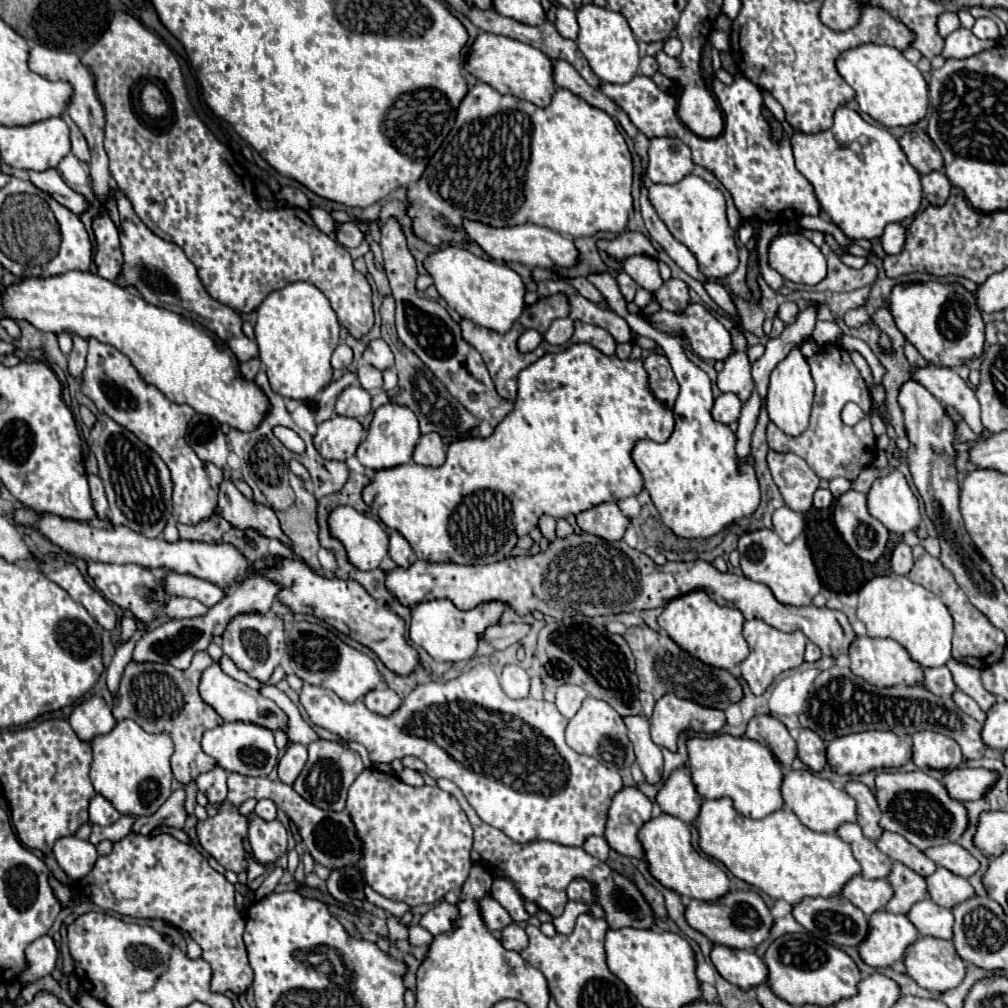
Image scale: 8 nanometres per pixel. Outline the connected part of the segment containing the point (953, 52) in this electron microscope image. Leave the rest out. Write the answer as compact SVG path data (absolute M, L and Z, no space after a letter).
M960 27L956 29L954 33L950 33L944 41L944 51L942 51L942 57L944 59L966 59L966 57L972 57L972 55L978 55L980 51L986 51L990 47L998 45L996 41L980 41L974 37L972 31Z

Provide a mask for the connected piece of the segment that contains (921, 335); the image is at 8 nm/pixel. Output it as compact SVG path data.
M900 283L890 293L890 311L896 327L920 351L920 355L938 367L954 367L964 359L980 357L984 351L984 321L974 293L960 283Z

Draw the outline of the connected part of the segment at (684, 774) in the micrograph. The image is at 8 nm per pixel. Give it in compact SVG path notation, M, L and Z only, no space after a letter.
M684 767L670 775L670 779L664 783L662 791L658 793L656 801L664 813L674 815L686 823L692 823L698 817L700 805L704 799L696 791L690 771Z

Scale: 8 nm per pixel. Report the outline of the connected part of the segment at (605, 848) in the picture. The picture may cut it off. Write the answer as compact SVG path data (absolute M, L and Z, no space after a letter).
M588 837L584 849L586 849L590 855L598 857L600 861L606 861L606 859L608 859L608 853L610 853L610 845L608 845L608 841L606 841L604 837Z

